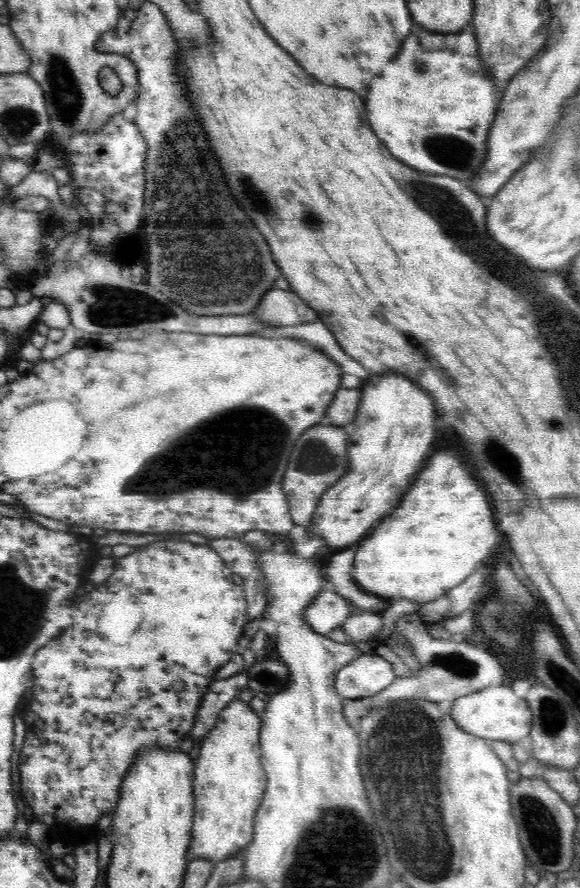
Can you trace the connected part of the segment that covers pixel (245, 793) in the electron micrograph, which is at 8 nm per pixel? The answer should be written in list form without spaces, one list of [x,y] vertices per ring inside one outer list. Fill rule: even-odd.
[[[232,699],[228,706],[219,712],[216,726],[200,743],[199,756],[194,762],[195,813],[192,840],[188,846],[189,860],[210,859],[215,866],[218,861],[233,858],[253,839],[255,816],[267,787],[267,776],[262,768],[262,751],[260,751],[260,726],[262,726],[261,715],[258,715],[249,703]]]

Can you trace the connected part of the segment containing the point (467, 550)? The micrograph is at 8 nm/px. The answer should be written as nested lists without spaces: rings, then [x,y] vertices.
[[[452,450],[434,454],[400,506],[355,545],[355,582],[372,595],[430,602],[464,582],[498,542],[490,502],[468,466]]]

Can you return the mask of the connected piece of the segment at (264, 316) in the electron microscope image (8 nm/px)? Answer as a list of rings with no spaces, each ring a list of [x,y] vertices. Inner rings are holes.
[[[270,290],[260,300],[254,317],[274,326],[298,326],[302,322],[312,322],[318,318],[316,310],[306,306],[300,296],[288,290]]]

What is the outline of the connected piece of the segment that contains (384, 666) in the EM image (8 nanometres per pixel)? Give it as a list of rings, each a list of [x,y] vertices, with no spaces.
[[[375,652],[362,653],[339,671],[335,679],[337,693],[352,700],[375,695],[395,679],[392,664]]]

